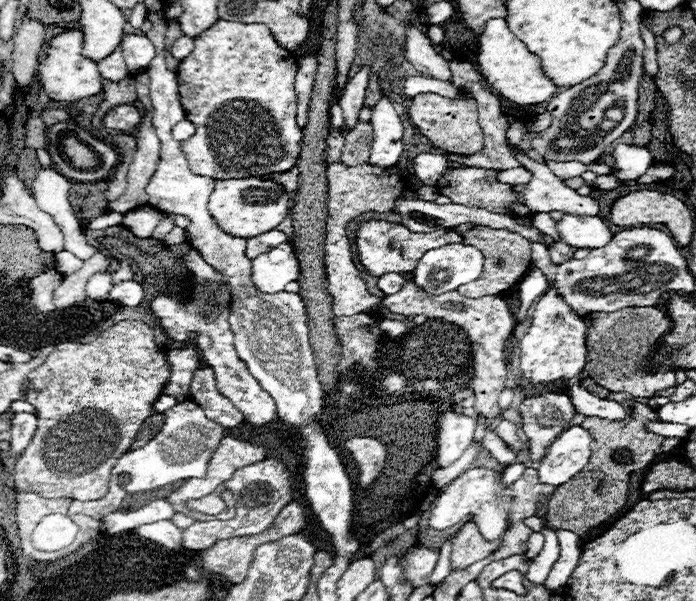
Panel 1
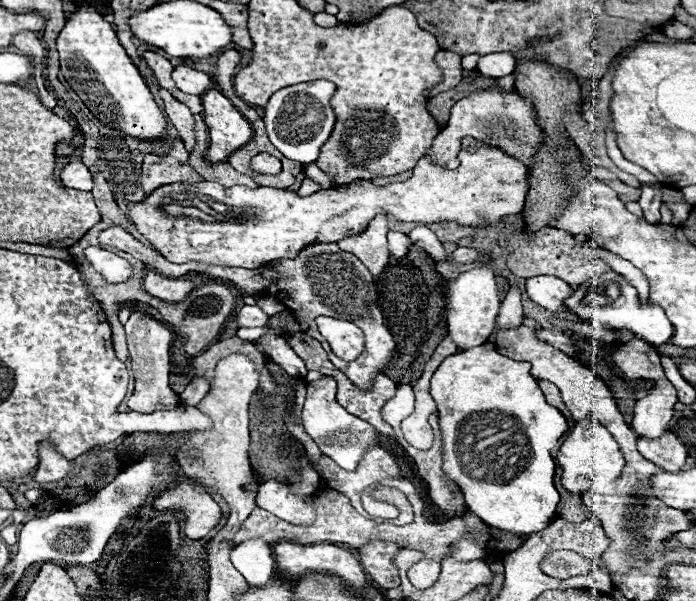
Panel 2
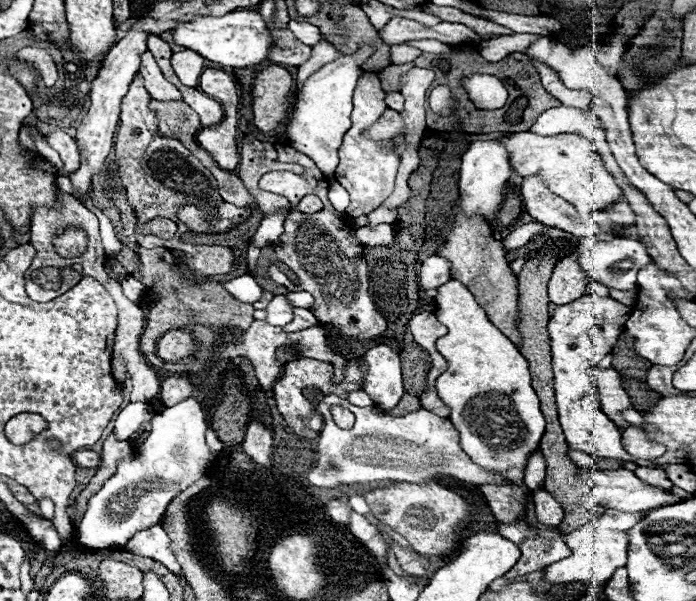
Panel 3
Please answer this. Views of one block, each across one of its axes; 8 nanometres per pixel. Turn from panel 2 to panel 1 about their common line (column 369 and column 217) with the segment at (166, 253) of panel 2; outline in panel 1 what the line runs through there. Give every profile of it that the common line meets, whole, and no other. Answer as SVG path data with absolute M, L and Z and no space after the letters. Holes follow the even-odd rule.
M240 178L240 180L218 180L214 192L208 202L210 214L216 218L218 226L228 232L230 236L238 238L252 238L264 232L274 230L290 210L290 198L286 190L276 184L274 180L262 178Z

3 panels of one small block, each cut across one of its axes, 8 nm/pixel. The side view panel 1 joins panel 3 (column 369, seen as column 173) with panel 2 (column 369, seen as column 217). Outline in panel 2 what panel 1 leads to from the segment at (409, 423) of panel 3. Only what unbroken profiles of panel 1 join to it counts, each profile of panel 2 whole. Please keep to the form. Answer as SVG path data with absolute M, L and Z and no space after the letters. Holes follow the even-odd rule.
M334 378L310 382L306 386L306 402L304 402L304 410L302 410L302 422L304 422L304 430L318 444L322 454L332 458L344 470L356 470L362 456L366 454L366 450L376 446L378 436L380 436L374 426L370 426L370 424L366 424L366 420L356 418L354 414L346 412L336 402L336 380Z

